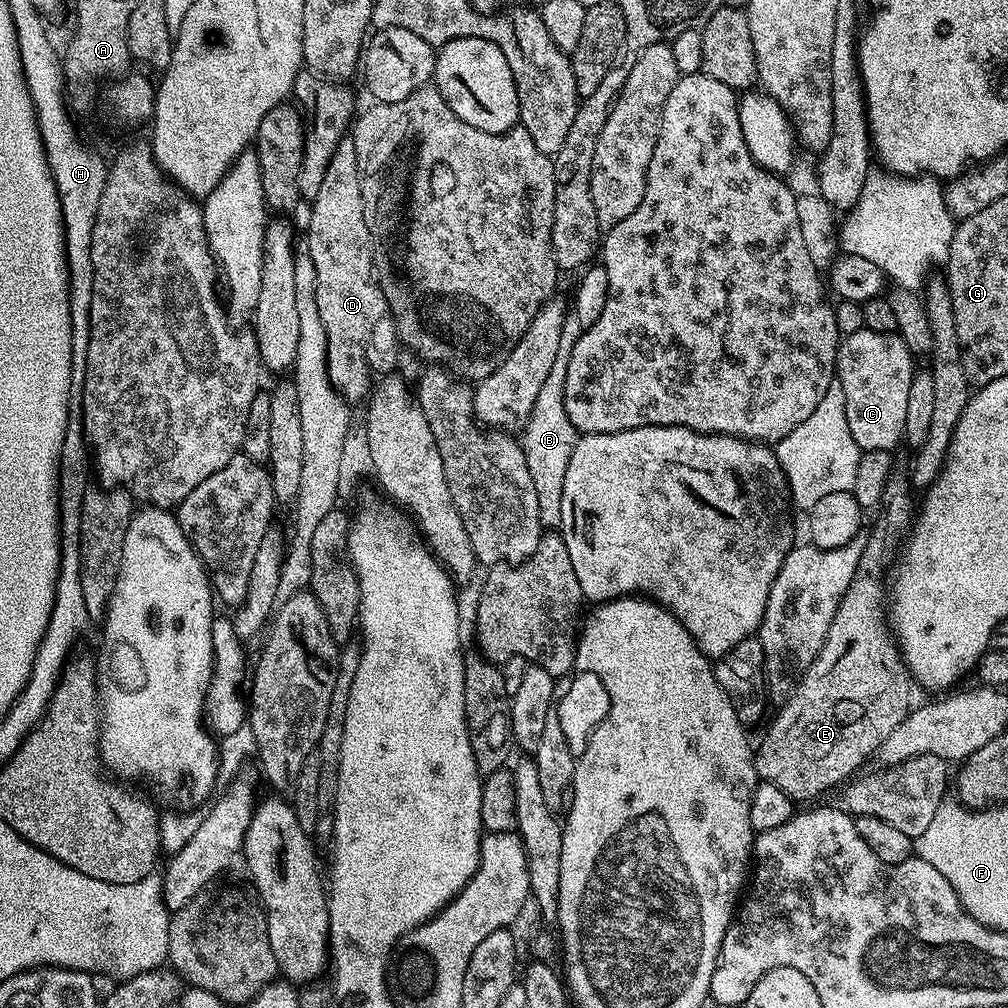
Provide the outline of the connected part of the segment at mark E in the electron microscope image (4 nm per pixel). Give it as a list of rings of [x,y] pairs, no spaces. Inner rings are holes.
[[[892,471],[886,482],[882,507],[879,509],[884,520],[878,521],[872,528],[872,537],[867,537],[852,585],[846,590],[834,614],[834,622],[830,622],[830,630],[826,630],[826,642],[822,642],[818,658],[810,662],[808,669],[796,681],[796,689],[779,705],[777,712],[780,713],[773,718],[768,733],[760,740],[760,745],[755,745],[757,777],[765,784],[778,786],[793,802],[812,800],[831,788],[839,789],[845,781],[855,777],[863,769],[860,767],[871,756],[873,759],[877,755],[882,742],[890,738],[890,733],[906,719],[913,707],[914,681],[904,665],[900,645],[896,642],[886,615],[886,581],[890,576],[890,565],[914,522],[914,508],[912,512],[912,500],[908,497],[908,492],[910,493],[909,473]]]

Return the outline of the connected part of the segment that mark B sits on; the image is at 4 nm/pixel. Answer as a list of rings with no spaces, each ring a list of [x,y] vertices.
[[[574,318],[564,321],[562,342],[554,358],[554,370],[550,370],[550,378],[542,382],[538,402],[534,402],[534,410],[530,414],[528,425],[522,429],[526,466],[530,466],[530,478],[534,482],[534,490],[538,490],[540,522],[548,530],[556,530],[560,527],[562,482],[566,482],[566,466],[570,466],[570,454],[574,454],[574,446],[578,439],[576,428],[566,414],[564,391],[566,390],[566,366],[570,366],[570,350],[574,350],[574,342],[578,342],[581,331],[579,322]]]

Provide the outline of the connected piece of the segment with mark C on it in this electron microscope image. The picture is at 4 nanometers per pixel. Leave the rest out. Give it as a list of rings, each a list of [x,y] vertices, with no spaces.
[[[864,327],[854,334],[843,337],[836,351],[836,380],[842,386],[846,398],[846,422],[850,422],[850,434],[858,442],[861,453],[892,452],[896,443],[904,440],[906,405],[910,395],[910,382],[914,371],[914,357],[906,342],[896,332],[878,334]]]

